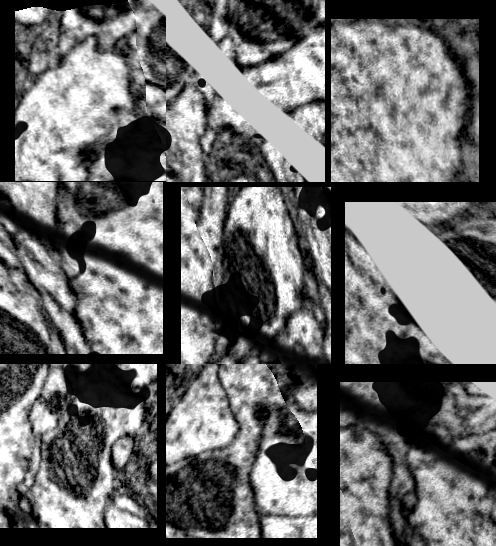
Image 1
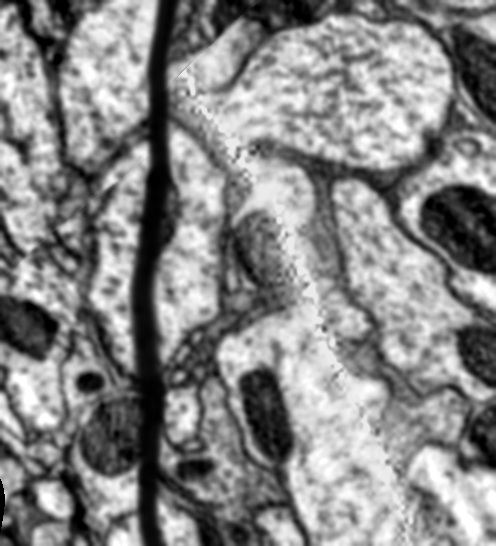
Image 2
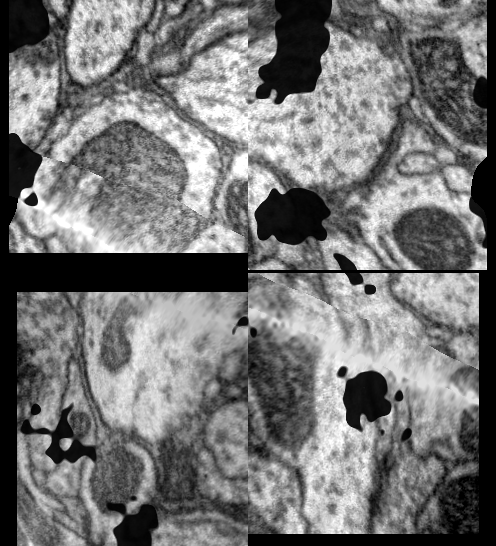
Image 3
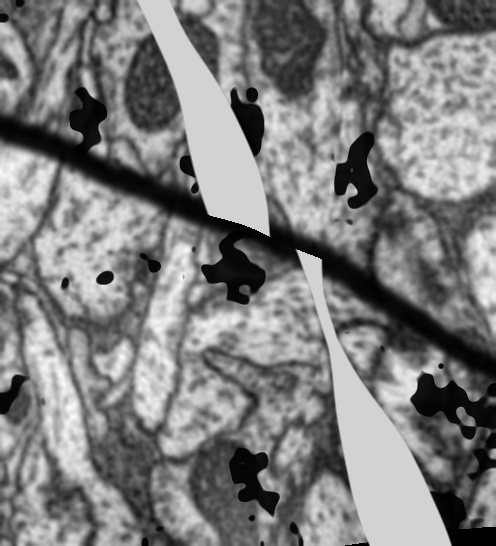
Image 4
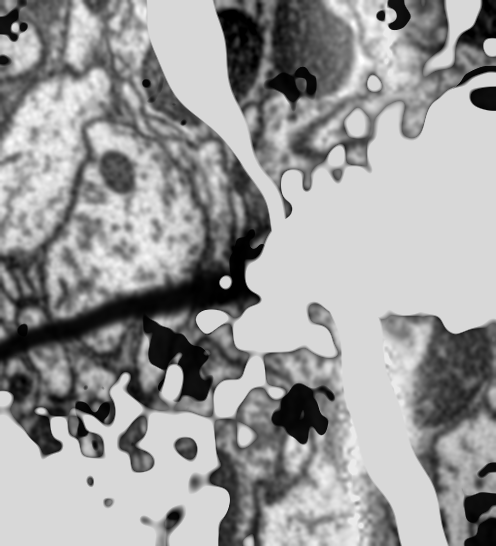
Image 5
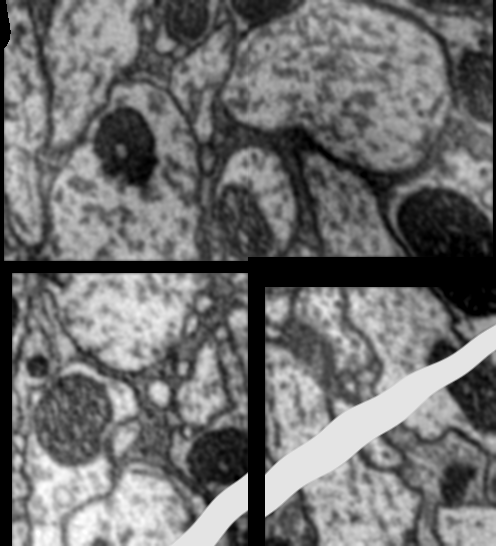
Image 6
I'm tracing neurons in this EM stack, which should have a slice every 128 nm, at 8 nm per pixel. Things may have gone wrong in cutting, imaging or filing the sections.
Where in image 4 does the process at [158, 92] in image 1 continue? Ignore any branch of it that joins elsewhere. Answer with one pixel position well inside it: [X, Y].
[126, 154]

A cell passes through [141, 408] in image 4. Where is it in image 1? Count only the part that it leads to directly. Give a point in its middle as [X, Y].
[182, 126]

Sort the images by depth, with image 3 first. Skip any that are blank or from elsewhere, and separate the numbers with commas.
3, 2, 6, 1, 5, 4

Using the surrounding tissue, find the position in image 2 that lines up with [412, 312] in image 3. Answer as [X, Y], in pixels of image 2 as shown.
[464, 308]

